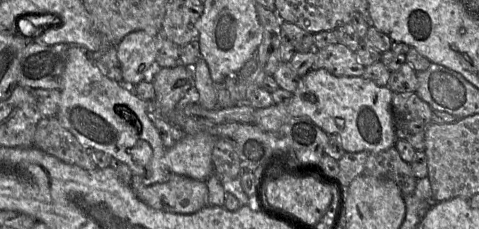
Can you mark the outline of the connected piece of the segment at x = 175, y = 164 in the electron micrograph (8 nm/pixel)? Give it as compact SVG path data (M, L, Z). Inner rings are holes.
M185 134L166 150L165 167L172 174L206 182L215 172L212 152L217 139L210 134Z

